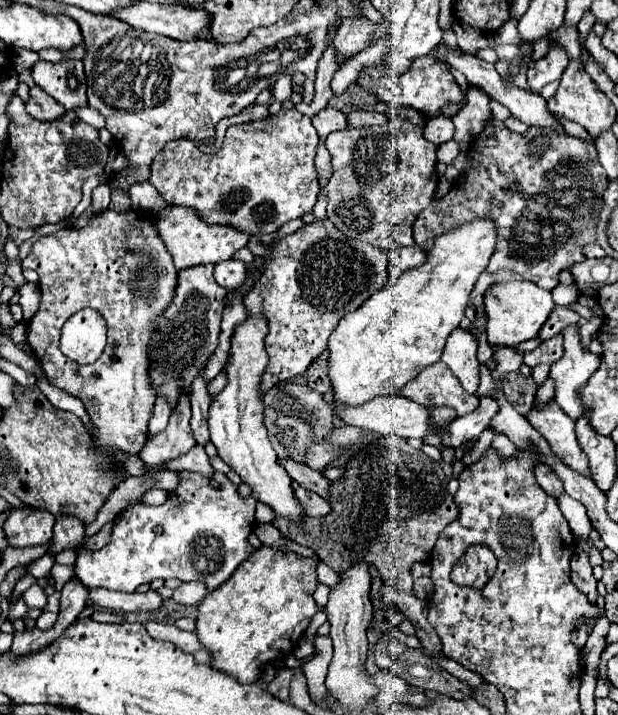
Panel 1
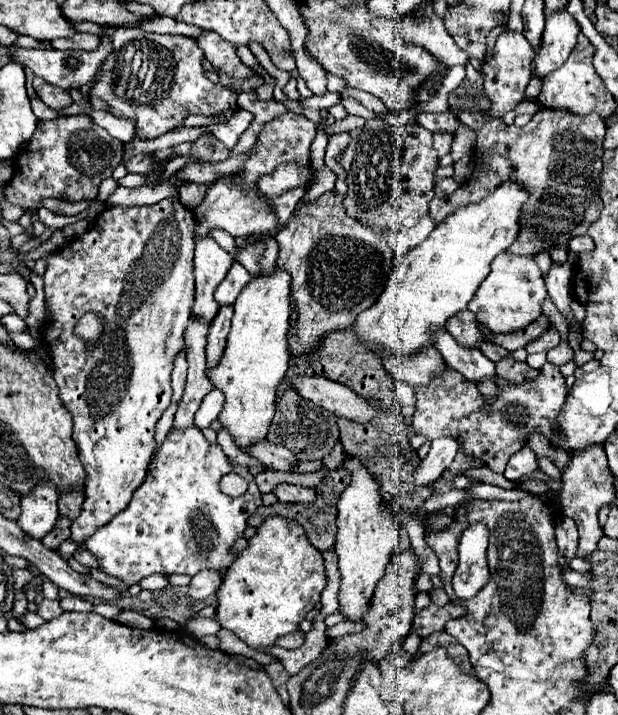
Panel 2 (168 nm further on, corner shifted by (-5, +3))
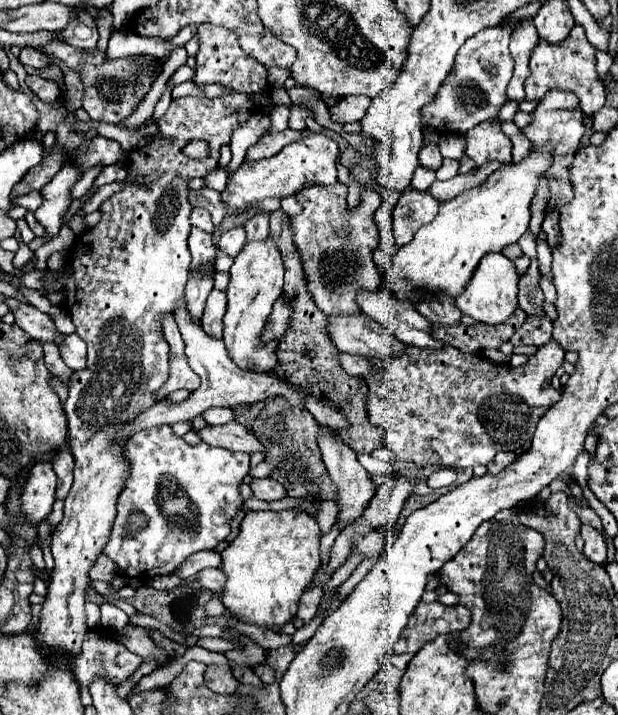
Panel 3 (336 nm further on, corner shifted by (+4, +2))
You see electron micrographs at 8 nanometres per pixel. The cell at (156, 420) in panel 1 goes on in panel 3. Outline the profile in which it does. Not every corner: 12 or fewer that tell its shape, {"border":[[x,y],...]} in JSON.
{"border":[[171,313],[163,315],[165,339],[171,355],[181,357],[183,345]]}

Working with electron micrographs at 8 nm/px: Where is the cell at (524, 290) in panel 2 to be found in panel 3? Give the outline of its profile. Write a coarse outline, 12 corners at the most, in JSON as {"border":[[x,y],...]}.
{"border":[[489,253],[455,305],[479,323],[517,309],[513,261]]}

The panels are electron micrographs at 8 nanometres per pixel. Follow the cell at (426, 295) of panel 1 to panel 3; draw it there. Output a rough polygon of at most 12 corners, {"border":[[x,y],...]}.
{"border":[[551,143],[441,203],[387,281],[461,295],[525,233]]}

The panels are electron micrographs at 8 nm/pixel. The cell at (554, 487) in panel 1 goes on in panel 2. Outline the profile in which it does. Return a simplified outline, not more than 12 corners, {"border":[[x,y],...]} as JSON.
{"border":[[524,446],[510,456],[510,480],[540,470],[534,452]]}

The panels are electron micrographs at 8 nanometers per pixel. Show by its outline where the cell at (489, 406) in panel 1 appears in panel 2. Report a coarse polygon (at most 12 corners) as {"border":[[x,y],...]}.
{"border":[[452,436],[432,440],[414,482],[424,486],[438,480],[452,464],[460,442]]}

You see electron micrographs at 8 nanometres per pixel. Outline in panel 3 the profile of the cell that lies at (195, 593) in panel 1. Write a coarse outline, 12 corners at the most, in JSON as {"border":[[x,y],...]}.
{"border":[[221,567],[203,569],[197,581],[203,589],[219,593],[227,581]]}

